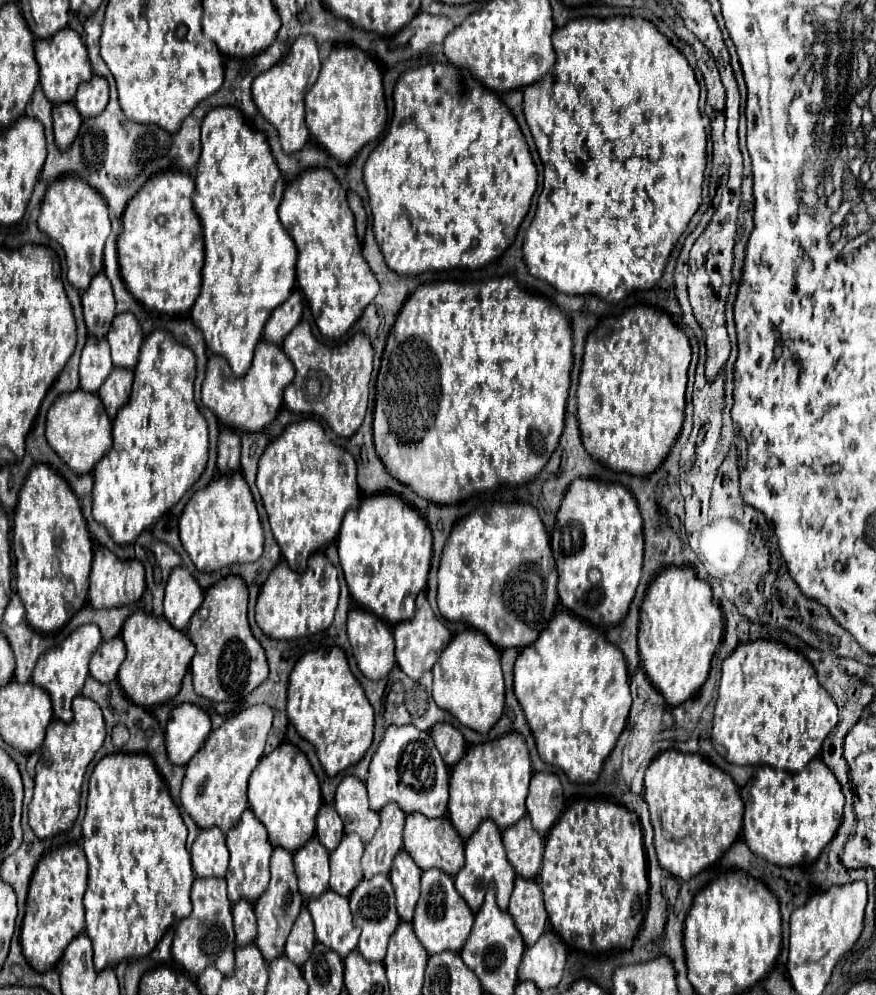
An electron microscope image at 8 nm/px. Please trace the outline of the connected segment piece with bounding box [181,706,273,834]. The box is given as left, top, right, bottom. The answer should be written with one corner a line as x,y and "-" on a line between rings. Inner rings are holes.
269,706
241,710
225,720
223,726
213,730
201,752
197,752
197,756
185,766
187,774
181,788
181,802
199,828
217,826
227,834
241,820
241,814
247,808
247,780
263,758
271,722
273,712

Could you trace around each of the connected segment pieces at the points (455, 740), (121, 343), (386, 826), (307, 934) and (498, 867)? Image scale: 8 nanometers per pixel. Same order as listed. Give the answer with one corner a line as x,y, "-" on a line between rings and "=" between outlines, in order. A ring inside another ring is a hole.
435,724
431,728
437,750
441,752
447,766
455,766
465,754
465,738
451,724
=
129,312
117,314
111,324
111,330
107,334
107,340
111,346
113,366
133,370
137,364
137,358
139,358
141,342
143,342
143,332
141,332
139,320
=
387,804
381,812
381,826
373,840
365,846
363,876
371,880
375,874
389,874
393,858
403,848
403,824
405,812
397,804
=
303,906
301,914
297,916
291,934
287,938
285,944
285,956
289,960
293,960
293,964
297,964
301,968
301,964
307,962
307,958
311,956
311,950
315,946
315,932
313,932
313,920
311,914
307,912
307,908
=
487,820
465,842
465,866
455,876
455,888
461,894
461,898
469,904
469,908
473,912
477,912
481,908
481,904
483,904
483,898
485,898
489,886
495,884
497,906
501,910
507,910
509,896
511,896
511,890
513,890
513,882
515,882
515,872
513,872
513,866
509,864
509,860
505,856
505,848
501,844
501,830
495,824
489,824
489,820

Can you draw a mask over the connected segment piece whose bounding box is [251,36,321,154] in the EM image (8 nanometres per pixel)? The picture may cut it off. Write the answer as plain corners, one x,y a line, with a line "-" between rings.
299,36
291,46
289,54
285,54
281,62
261,72
253,80
253,86
251,86
253,102
261,112
261,116
275,126
285,154
293,154
301,150
309,140
309,128
305,126
305,94
315,84
319,70
321,70
321,62
317,52
317,42
313,40
313,36

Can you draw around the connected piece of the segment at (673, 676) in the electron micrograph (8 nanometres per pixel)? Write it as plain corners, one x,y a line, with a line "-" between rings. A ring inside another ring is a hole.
693,568
661,570
647,588
639,626
639,656
653,686
671,706
695,696
709,676
711,658
725,630
723,612
713,602
709,582
697,578

